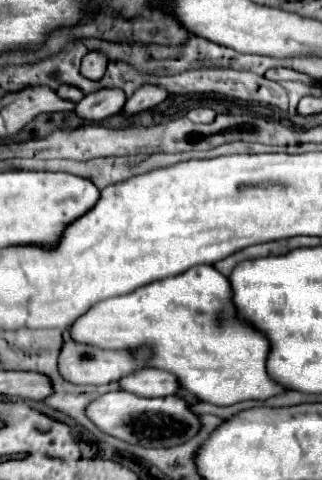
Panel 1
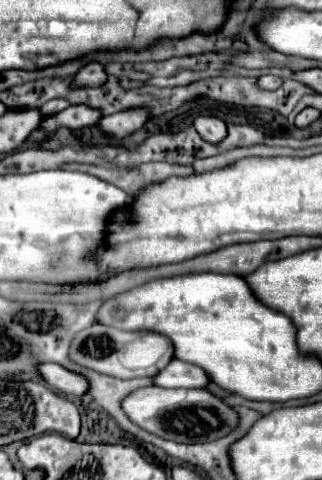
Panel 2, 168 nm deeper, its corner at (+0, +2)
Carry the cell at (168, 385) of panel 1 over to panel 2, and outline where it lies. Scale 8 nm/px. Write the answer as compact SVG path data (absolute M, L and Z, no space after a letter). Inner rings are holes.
M174 358L170 366L154 378L154 382L162 388L204 388L210 378L200 366Z

